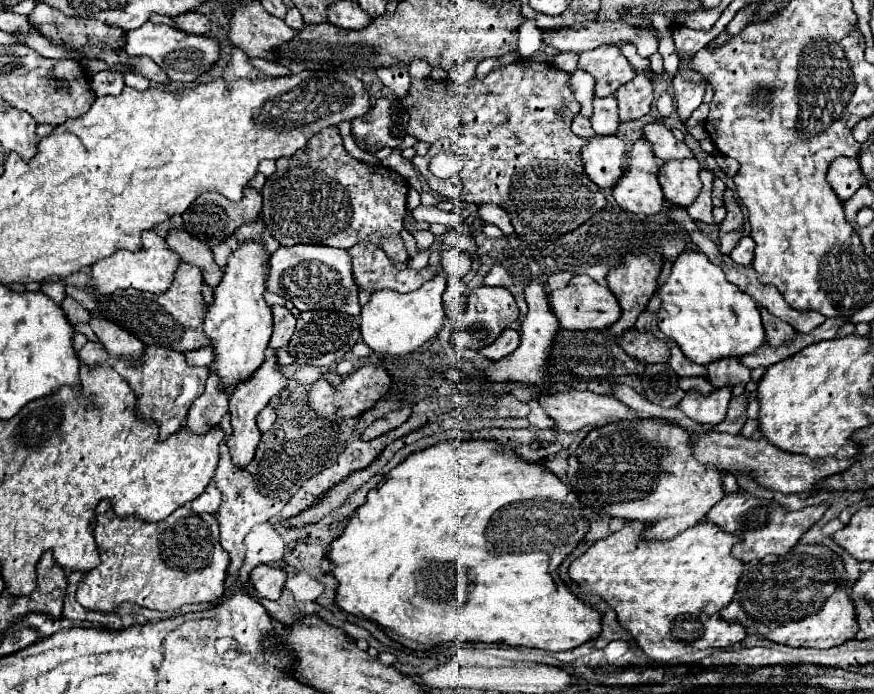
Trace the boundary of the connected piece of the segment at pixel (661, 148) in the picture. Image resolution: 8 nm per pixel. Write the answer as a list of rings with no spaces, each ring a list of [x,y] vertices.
[[[653,122],[653,124],[647,124],[643,128],[643,136],[653,142],[655,146],[655,156],[659,156],[663,162],[669,162],[669,160],[683,160],[683,158],[693,158],[693,150],[677,140],[669,128],[665,128],[663,124],[659,122]]]

